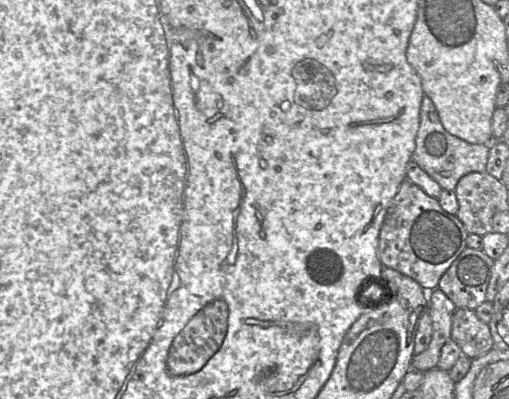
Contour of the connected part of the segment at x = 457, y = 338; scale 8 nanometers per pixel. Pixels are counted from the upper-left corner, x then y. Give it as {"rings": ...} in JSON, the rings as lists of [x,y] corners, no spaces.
{"rings":[[[468,308],[454,310],[451,339],[470,359],[482,356],[493,348],[493,339],[488,324],[481,321],[474,310]]]}

